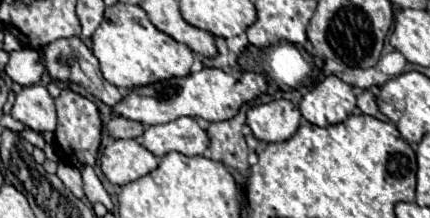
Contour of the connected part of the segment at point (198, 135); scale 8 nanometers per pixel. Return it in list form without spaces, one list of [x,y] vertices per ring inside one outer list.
[[[181,116],[167,124],[145,126],[141,144],[157,158],[167,152],[181,152],[185,156],[199,156],[209,148],[207,132],[189,116]]]

